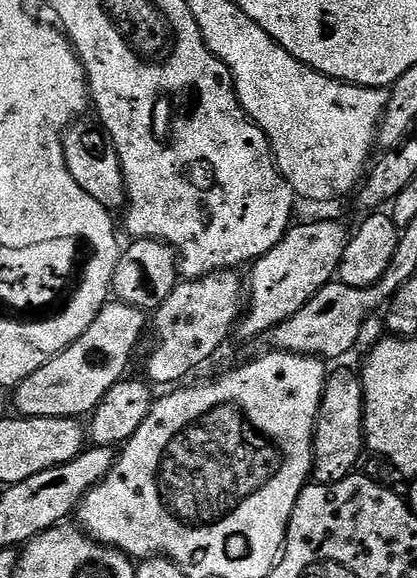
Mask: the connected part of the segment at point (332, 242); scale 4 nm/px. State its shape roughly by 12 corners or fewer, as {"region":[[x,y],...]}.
{"region":[[294,224],[247,273],[245,337],[264,338],[337,277],[350,230]]}

